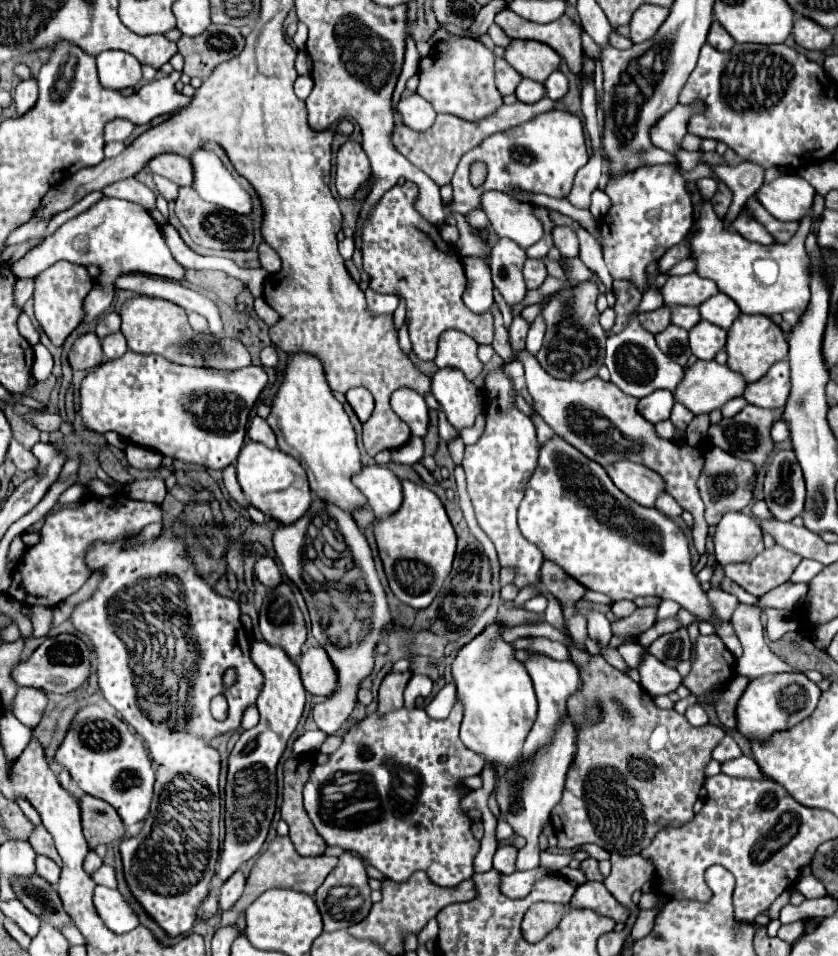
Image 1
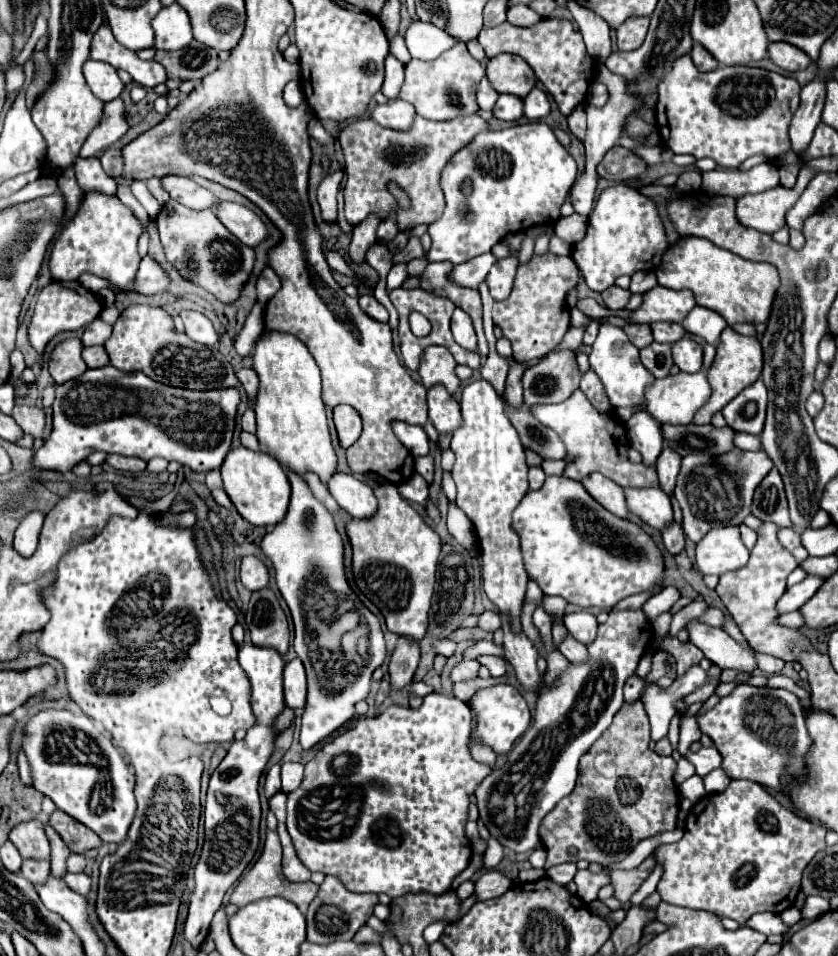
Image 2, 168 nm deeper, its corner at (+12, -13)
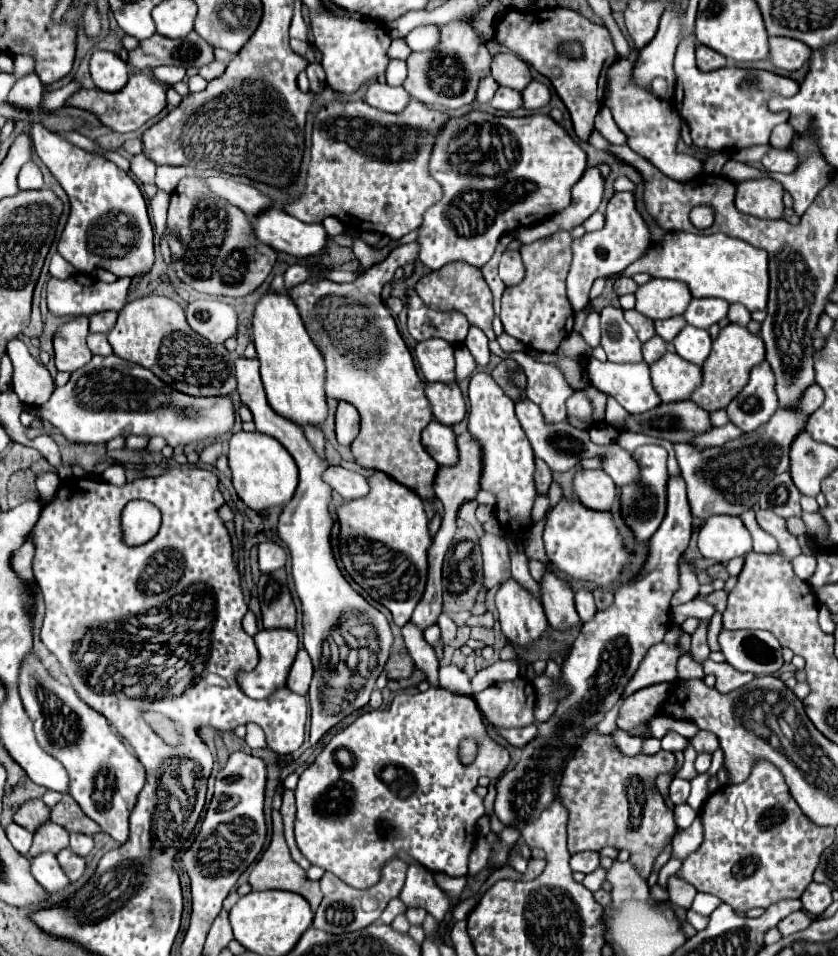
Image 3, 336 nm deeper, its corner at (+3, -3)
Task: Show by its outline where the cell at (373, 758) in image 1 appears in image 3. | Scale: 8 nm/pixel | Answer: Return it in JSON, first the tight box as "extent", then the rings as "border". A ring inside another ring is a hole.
{"extent":[294,687,510,889],"border":[[[432,687],[424,693],[400,693],[394,697],[394,703],[390,705],[390,709],[382,711],[382,709],[376,709],[376,711],[370,711],[370,713],[364,713],[362,717],[358,717],[352,725],[348,725],[344,731],[340,731],[338,735],[334,735],[330,739],[330,743],[322,749],[322,753],[316,757],[316,761],[304,769],[304,773],[300,775],[300,781],[298,781],[298,787],[296,787],[296,807],[298,807],[298,813],[296,813],[296,825],[294,825],[294,831],[296,831],[296,843],[298,843],[298,849],[302,851],[302,855],[312,863],[312,865],[318,865],[322,867],[324,871],[330,871],[334,873],[336,877],[340,877],[344,883],[348,883],[350,887],[356,887],[356,889],[368,889],[372,887],[374,883],[380,881],[380,869],[382,865],[388,861],[388,859],[394,859],[398,851],[406,851],[414,861],[418,861],[420,865],[424,865],[426,869],[430,871],[440,871],[440,873],[446,873],[450,877],[464,877],[468,873],[468,855],[470,855],[470,849],[476,841],[476,835],[478,835],[478,819],[486,813],[484,811],[484,803],[482,803],[482,797],[476,795],[476,787],[478,787],[478,779],[482,775],[488,775],[488,777],[494,777],[494,775],[502,775],[502,771],[506,769],[510,757],[508,757],[508,751],[506,747],[498,745],[488,733],[486,733],[486,727],[482,723],[482,713],[478,709],[478,705],[474,703],[472,697],[468,695],[458,695],[458,693],[452,693],[448,689],[442,689],[442,687]],[[466,737],[478,737],[478,743],[480,743],[480,749],[478,749],[478,755],[474,759],[472,765],[462,765],[460,759],[458,759],[458,745],[462,739]]]}

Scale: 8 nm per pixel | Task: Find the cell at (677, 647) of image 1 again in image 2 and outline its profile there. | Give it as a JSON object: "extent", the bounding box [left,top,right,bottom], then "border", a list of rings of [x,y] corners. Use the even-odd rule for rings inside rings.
{"extent":[645,651,675,683],"border":[[[655,651],[651,657],[651,671],[649,677],[645,679],[647,683],[655,683],[661,677],[671,677],[675,679],[675,661],[671,657],[671,653],[667,651]]]}

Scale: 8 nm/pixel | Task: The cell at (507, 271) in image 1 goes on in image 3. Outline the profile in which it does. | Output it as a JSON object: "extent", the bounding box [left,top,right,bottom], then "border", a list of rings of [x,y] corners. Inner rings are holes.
{"extent":[498,249,524,285],"border":[[[512,249],[504,251],[498,271],[500,271],[500,279],[506,285],[518,285],[524,279],[524,265],[520,259],[520,251],[512,251]]]}

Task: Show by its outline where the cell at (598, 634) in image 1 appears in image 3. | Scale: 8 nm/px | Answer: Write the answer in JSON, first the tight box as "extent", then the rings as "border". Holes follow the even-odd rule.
{"extent":[576,587,596,621],"border":[[[582,587],[576,593],[576,611],[578,611],[578,615],[580,615],[582,621],[588,621],[588,619],[594,617],[594,611],[596,611],[594,597],[592,597],[592,593],[586,587]]]}

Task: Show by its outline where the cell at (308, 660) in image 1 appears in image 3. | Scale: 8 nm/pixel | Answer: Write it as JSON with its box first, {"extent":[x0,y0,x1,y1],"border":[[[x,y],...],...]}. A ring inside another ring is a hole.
{"extent":[286,649,312,695],"border":[[[300,649],[298,655],[296,655],[296,661],[294,661],[292,669],[290,669],[286,687],[292,689],[298,695],[306,695],[308,687],[310,687],[310,679],[312,679],[312,661],[310,661],[310,655],[304,649]]]}

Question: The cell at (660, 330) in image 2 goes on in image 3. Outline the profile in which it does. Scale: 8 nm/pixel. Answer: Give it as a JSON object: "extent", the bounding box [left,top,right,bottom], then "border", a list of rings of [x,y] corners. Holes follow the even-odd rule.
{"extent":[654,317,686,341],"border":[[[670,317],[670,319],[664,319],[664,321],[654,321],[656,333],[664,341],[672,341],[682,331],[684,325],[686,325],[686,319],[684,317]]]}

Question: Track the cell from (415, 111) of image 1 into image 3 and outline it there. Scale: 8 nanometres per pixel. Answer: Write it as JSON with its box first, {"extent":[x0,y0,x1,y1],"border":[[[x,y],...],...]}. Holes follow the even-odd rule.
{"extent":[364,83,410,113],"border":[[[370,83],[364,95],[364,101],[380,111],[388,111],[388,113],[400,113],[408,101],[410,95],[402,89],[402,87],[390,87],[386,83]]]}

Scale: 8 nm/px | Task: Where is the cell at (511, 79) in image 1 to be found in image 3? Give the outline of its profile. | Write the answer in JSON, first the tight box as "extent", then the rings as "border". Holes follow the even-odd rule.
{"extent":[476,77,498,103],"border":[[[486,77],[486,79],[482,79],[482,83],[478,85],[476,99],[478,99],[480,103],[490,103],[492,97],[494,97],[494,93],[496,93],[496,89],[498,89],[498,83],[496,83],[492,77]]]}

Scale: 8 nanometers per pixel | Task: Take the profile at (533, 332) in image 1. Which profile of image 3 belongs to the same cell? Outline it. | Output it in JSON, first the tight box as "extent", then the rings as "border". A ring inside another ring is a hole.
{"extent":[500,231,574,353],"border":[[[558,231],[530,245],[522,245],[520,249],[526,275],[518,285],[506,287],[502,295],[500,319],[504,331],[522,341],[528,349],[542,353],[556,351],[558,345],[568,337],[568,333],[572,333],[574,309],[566,297],[566,275],[572,261],[570,245],[572,235],[568,231]]]}

